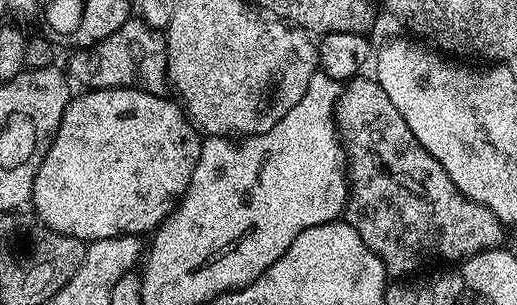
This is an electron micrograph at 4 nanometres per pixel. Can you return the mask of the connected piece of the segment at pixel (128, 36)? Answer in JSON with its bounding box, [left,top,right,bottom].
[68,18,168,93]

